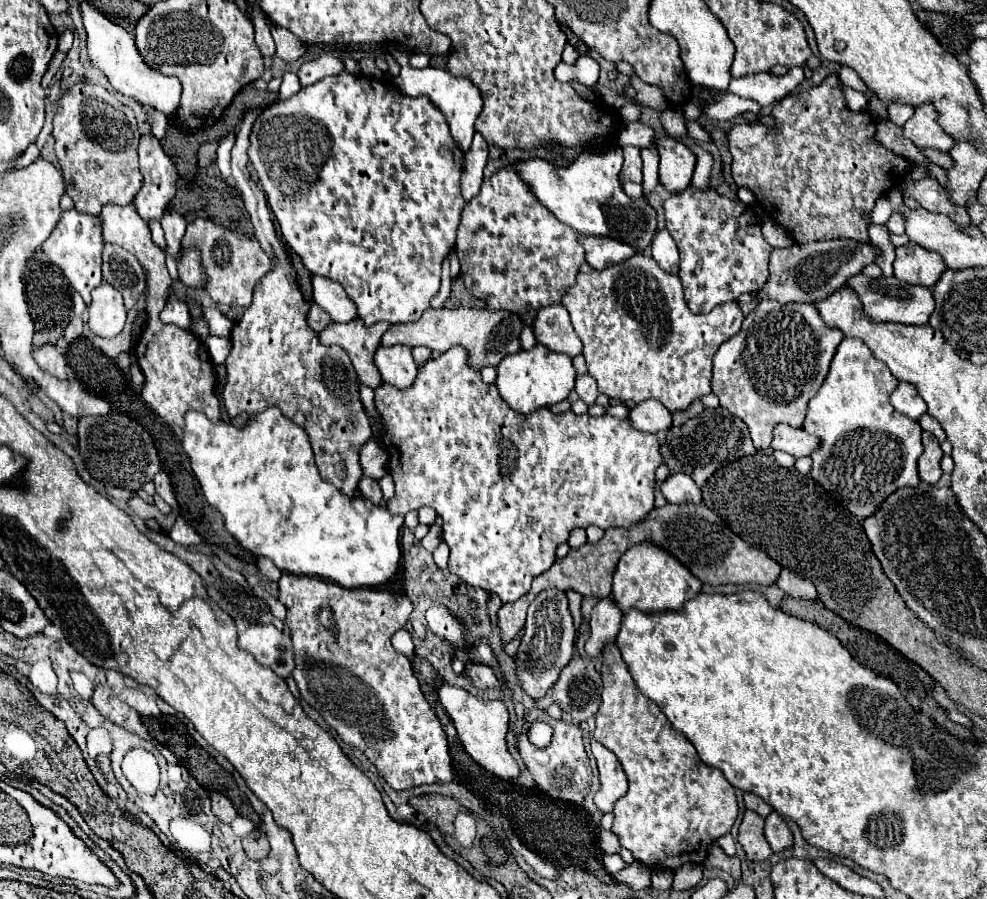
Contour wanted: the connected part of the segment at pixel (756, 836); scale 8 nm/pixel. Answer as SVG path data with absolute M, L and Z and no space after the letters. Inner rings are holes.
M746 810L744 818L742 818L738 842L742 844L746 858L750 862L762 862L772 856L772 848L768 846L768 842L764 838L764 818L760 818L752 810Z

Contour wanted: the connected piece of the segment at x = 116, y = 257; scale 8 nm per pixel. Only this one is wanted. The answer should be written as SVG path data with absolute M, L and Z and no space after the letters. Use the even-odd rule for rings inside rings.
M114 244L104 246L102 276L104 276L104 282L108 282L116 290L120 290L128 310L138 302L138 298L146 286L144 270L142 270L140 262L130 252L126 252Z

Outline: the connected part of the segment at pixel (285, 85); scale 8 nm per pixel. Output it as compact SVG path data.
M284 72L282 74L282 86L278 90L278 100L288 100L300 90L300 80L296 78L294 72Z

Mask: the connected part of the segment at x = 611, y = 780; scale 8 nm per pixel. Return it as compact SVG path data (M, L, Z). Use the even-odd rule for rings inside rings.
M594 738L590 744L590 750L592 750L592 754L598 762L598 770L600 770L600 790L594 796L594 802L602 812L612 812L618 798L622 798L628 790L628 780L626 780L624 768L620 766L620 760L616 756L612 756L610 750L604 748L600 742L596 742Z

